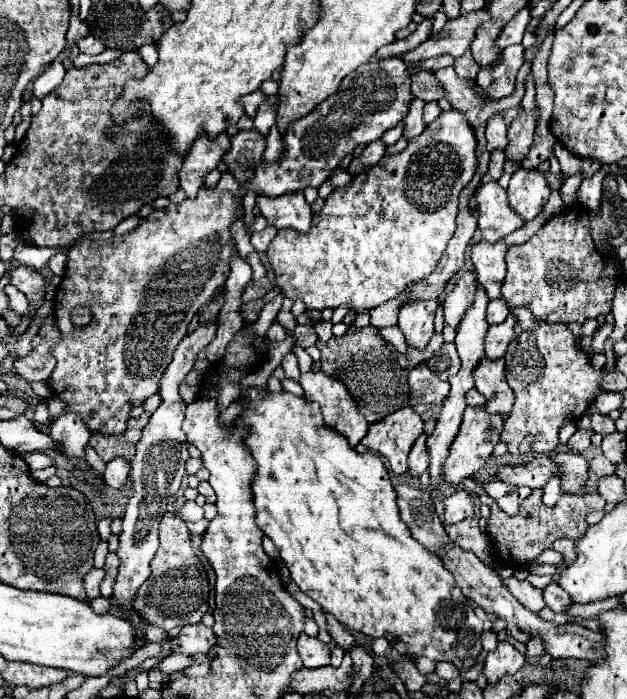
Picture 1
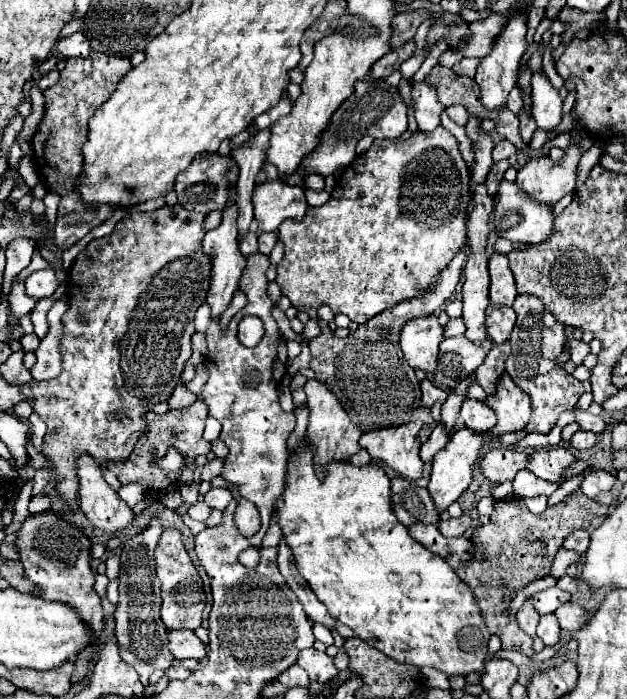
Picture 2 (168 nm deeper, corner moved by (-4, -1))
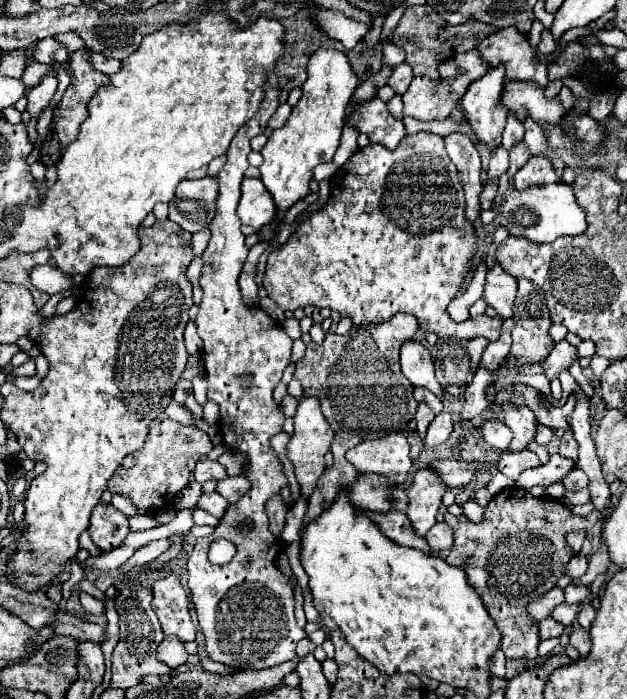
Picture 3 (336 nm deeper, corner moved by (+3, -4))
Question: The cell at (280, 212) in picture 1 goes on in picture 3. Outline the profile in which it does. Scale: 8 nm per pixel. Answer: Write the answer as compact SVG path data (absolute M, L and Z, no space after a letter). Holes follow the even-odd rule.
M255 178L243 180L237 214L243 224L255 228L257 232L263 226L277 220L277 208L273 204L273 198L269 196L267 188L261 184L261 180L255 180Z

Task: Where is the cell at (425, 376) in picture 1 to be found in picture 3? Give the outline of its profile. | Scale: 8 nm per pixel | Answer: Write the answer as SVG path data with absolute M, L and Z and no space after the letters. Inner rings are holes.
M421 402L421 404L419 404L419 408L417 408L417 414L415 414L415 422L417 422L417 430L419 430L421 438L425 436L427 426L431 424L431 420L433 420L433 418L435 418L433 410L431 410L425 402Z

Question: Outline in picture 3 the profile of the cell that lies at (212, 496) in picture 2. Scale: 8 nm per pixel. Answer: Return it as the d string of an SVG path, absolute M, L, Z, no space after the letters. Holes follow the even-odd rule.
M203 492L201 498L199 498L199 502L197 502L199 508L203 508L205 512L209 512L209 514L213 514L213 516L217 516L217 518L223 516L227 504L229 504L229 502L227 502L221 494L217 494L217 492L209 492L209 494Z

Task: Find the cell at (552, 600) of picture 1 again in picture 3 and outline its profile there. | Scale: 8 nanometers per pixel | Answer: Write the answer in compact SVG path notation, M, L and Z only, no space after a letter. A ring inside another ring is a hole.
M581 626L569 630L569 642L571 642L571 646L577 648L577 652L581 656L585 656L589 652L589 632L583 630Z

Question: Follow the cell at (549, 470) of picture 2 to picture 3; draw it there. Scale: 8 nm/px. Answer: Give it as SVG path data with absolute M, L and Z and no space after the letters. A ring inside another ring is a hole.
M523 450L523 452L503 452L499 462L497 462L499 472L509 476L511 480L517 480L523 470L535 468L535 466L541 466L541 460L537 458L535 452L529 452L529 450Z

